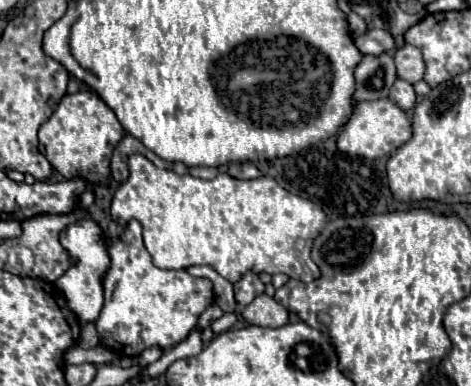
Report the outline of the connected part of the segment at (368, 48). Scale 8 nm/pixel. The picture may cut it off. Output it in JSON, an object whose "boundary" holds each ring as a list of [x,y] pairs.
{"boundary":[[[371,29],[365,35],[355,37],[355,45],[365,55],[381,55],[385,51],[395,49],[395,37],[385,29]]]}

